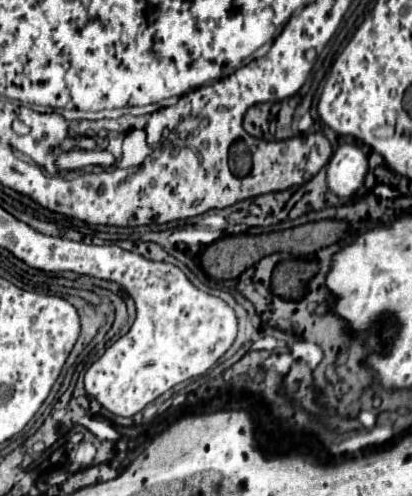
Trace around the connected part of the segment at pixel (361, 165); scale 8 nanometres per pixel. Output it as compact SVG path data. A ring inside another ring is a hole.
M341 144L327 164L327 186L337 196L351 196L363 184L367 156L353 144Z

